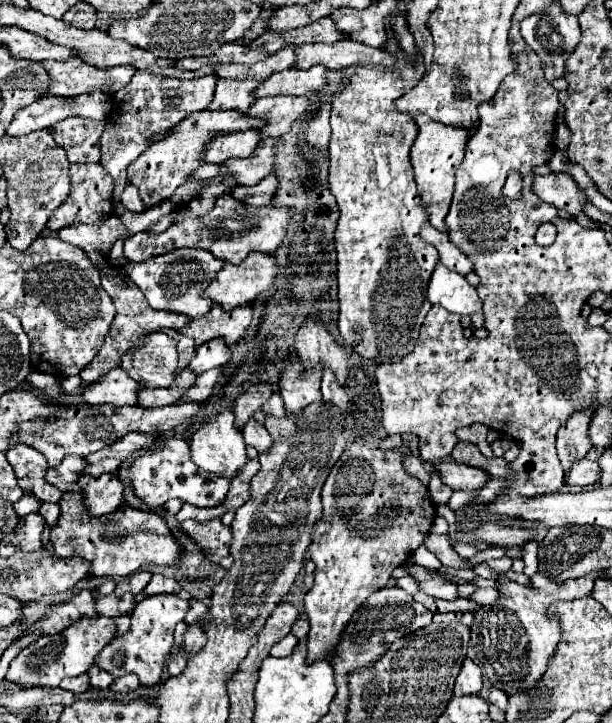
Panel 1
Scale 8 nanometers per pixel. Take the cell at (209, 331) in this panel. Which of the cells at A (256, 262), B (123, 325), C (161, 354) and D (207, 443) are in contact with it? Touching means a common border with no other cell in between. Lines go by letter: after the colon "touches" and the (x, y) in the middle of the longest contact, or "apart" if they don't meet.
A: touches (229, 310)
B: touches (185, 324)
C: touches (191, 337)
D: apart

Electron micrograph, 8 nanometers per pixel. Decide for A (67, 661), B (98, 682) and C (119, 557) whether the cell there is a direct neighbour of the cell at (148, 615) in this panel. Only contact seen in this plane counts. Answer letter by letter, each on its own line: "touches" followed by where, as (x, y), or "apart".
A: touches (102, 649)
B: touches (104, 671)
C: apart

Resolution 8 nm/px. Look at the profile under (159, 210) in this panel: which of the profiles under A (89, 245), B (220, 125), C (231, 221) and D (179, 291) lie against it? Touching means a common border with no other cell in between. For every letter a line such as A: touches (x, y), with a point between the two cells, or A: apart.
A: touches (125, 226)
B: touches (157, 204)
C: touches (138, 231)
D: apart

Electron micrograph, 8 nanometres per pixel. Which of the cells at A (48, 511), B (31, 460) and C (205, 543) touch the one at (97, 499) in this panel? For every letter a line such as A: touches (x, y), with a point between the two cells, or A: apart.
A: apart
B: apart
C: apart

